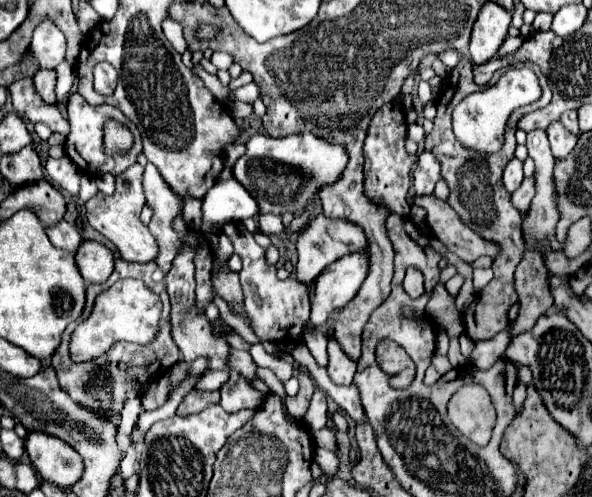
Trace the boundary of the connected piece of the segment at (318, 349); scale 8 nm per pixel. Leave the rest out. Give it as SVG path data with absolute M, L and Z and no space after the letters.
M308 330L304 334L304 338L306 338L306 346L312 352L314 360L318 364L328 364L328 354L326 354L326 342L328 340L326 340L326 336L322 332L318 332L318 330Z

